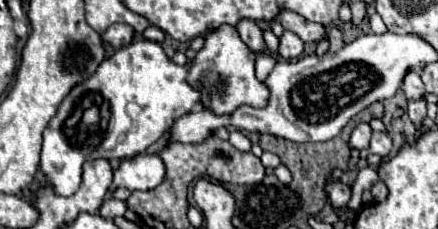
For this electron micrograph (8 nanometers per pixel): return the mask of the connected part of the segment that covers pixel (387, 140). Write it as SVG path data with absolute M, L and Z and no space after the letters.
M373 133L371 145L361 153L363 159L367 159L369 155L379 155L379 157L387 157L391 151L391 137L387 133Z

